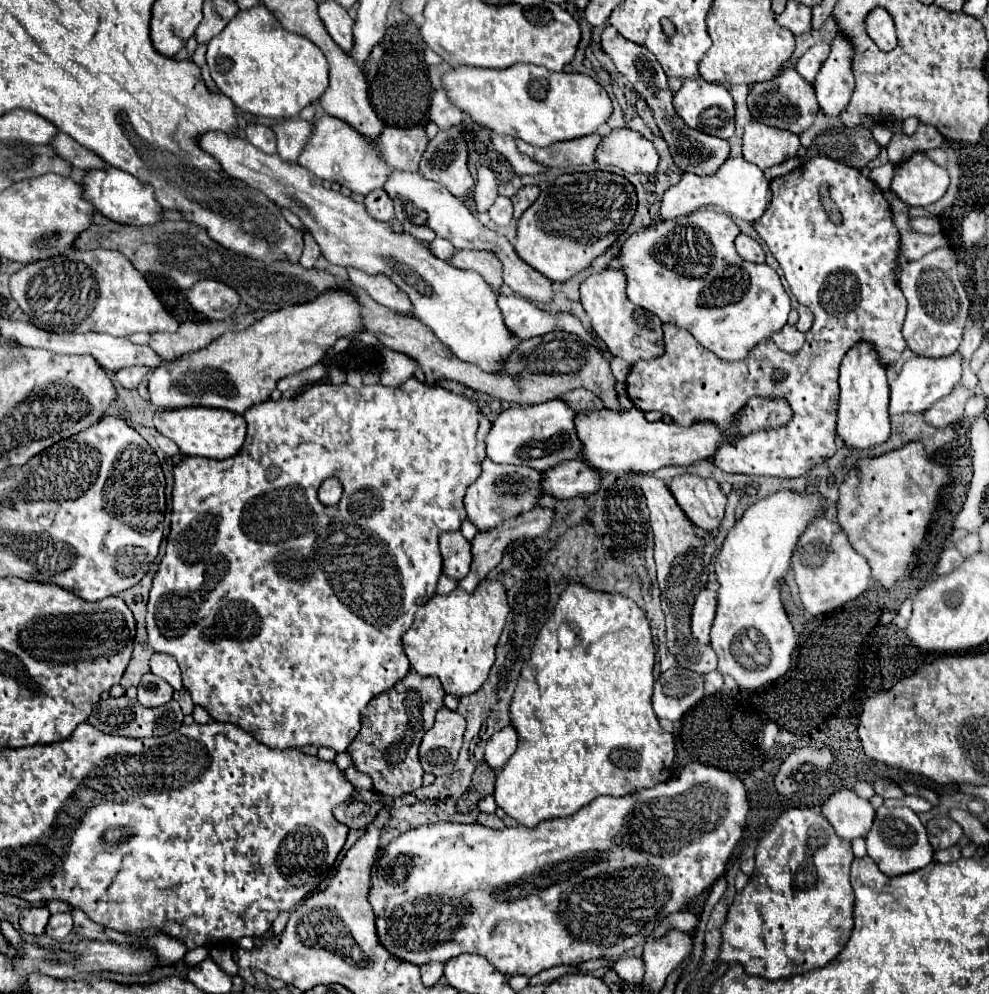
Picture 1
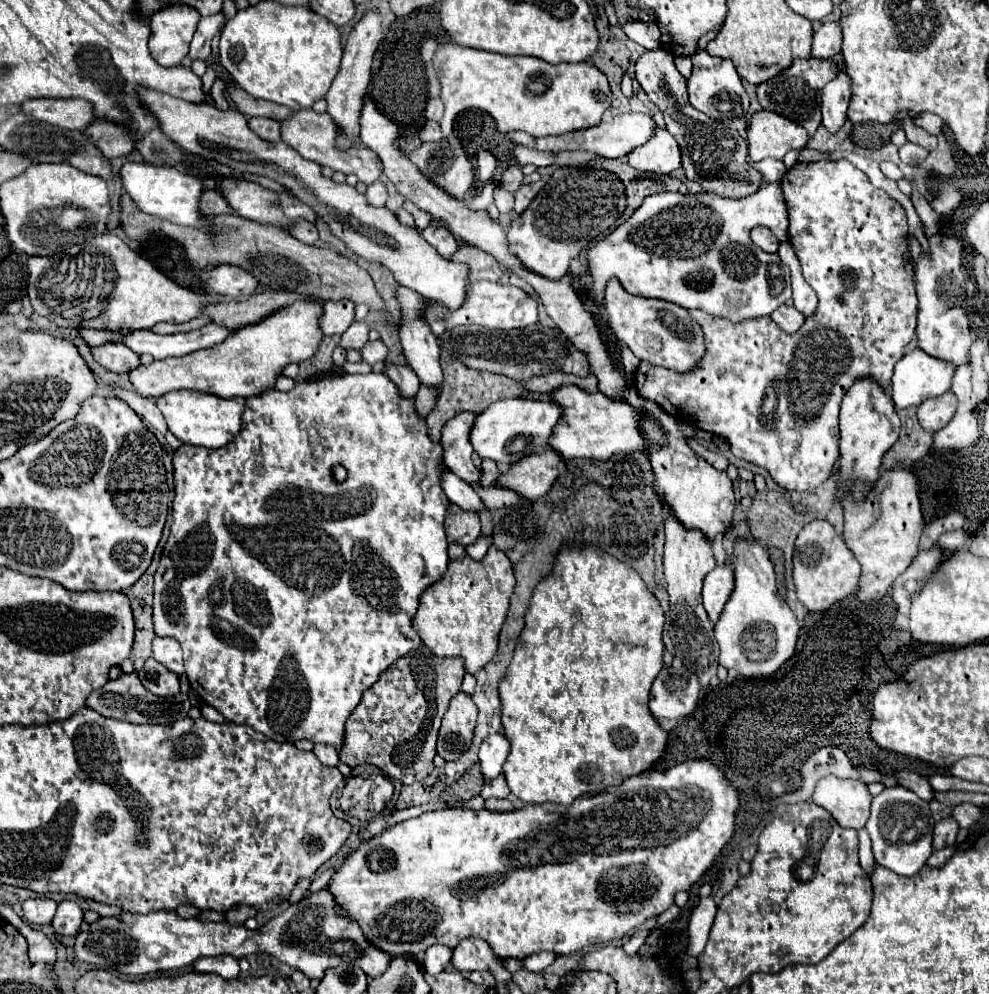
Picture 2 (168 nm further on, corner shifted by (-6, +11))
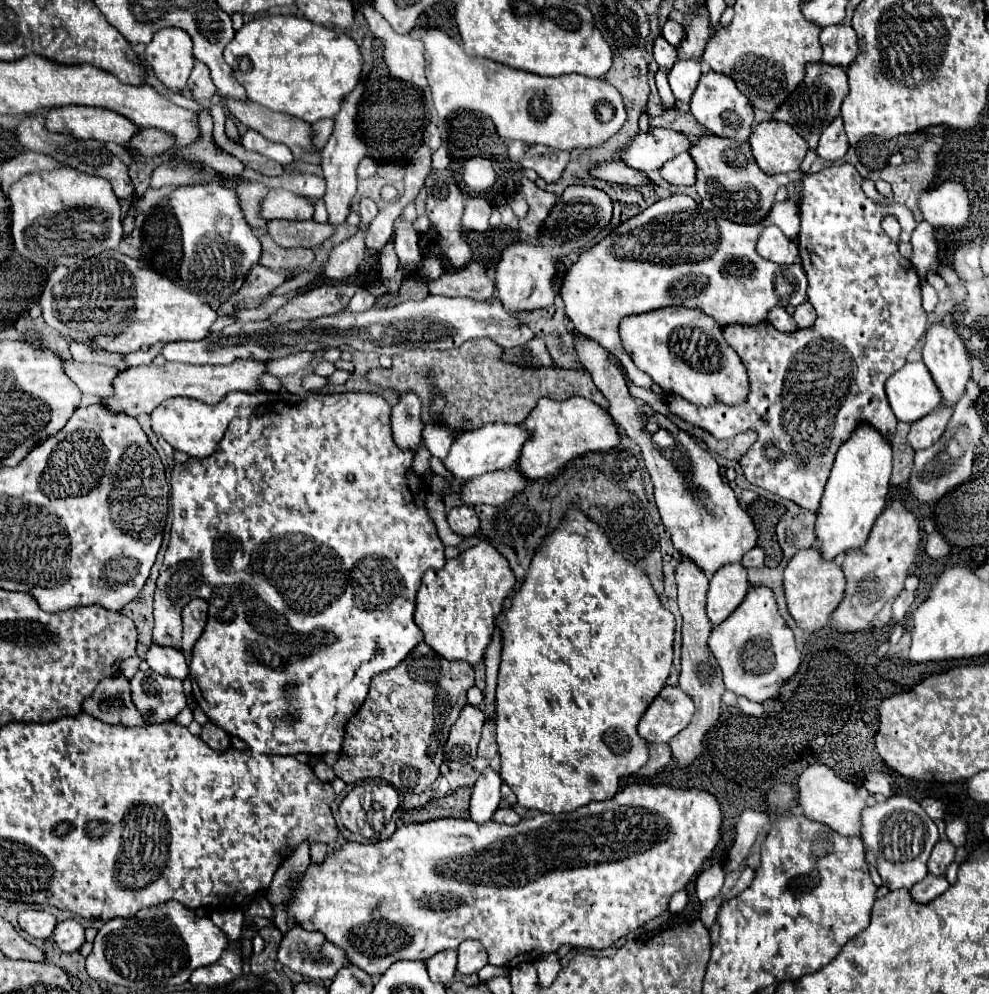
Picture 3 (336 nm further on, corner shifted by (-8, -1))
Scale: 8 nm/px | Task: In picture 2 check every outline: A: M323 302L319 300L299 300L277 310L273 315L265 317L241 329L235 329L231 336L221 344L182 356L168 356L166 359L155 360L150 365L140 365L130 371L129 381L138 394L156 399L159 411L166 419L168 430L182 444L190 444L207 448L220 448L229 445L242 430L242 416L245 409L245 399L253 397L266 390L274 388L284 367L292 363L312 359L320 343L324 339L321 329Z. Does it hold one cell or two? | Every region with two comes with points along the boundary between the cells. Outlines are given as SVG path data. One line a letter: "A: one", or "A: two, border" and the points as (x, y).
A: two, border (156, 399), (165, 392), (191, 389), (209, 392), (222, 398), (241, 397), (244, 400)

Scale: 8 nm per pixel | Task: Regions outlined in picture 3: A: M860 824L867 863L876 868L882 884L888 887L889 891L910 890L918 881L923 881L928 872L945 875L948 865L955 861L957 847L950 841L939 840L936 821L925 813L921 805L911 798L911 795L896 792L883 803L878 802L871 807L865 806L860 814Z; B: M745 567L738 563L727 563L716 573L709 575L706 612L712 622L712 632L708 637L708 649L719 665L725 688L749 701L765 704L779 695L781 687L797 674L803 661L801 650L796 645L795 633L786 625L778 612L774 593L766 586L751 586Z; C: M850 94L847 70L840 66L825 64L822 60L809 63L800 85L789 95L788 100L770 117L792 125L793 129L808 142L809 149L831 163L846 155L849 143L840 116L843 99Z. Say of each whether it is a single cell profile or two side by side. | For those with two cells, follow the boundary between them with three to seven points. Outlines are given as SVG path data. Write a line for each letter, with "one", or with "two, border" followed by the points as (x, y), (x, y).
A: two, border (939, 840), (932, 847), (927, 858), (926, 867), (928, 871)
B: two, border (751, 586), (738, 606), (724, 620), (713, 626)
C: two, border (839, 116), (819, 135), (815, 149)

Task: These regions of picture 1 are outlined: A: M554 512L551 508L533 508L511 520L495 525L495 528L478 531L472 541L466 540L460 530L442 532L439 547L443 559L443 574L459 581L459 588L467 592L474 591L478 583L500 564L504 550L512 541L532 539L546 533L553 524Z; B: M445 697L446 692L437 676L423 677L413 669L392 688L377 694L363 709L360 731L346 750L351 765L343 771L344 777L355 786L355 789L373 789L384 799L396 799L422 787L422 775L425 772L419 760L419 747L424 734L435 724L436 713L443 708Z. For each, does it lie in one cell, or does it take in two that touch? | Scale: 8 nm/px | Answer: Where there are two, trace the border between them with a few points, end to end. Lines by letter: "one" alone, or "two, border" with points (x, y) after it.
A: two, border (471, 541), (469, 569), (466, 575), (459, 581)
B: two, border (352, 764), (357, 771), (361, 771), (368, 776), (373, 788)

